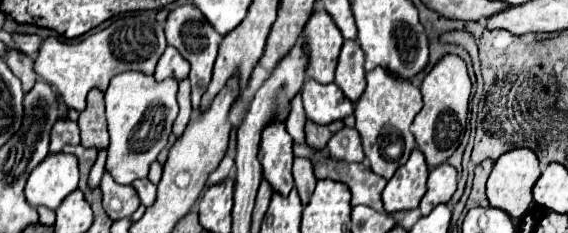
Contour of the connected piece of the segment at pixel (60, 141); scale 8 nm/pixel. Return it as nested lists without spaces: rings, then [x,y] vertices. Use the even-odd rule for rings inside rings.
[[[60,119],[54,127],[52,127],[52,141],[50,141],[50,153],[62,151],[62,147],[70,143],[70,145],[78,145],[80,143],[80,129],[76,121],[70,119]]]

